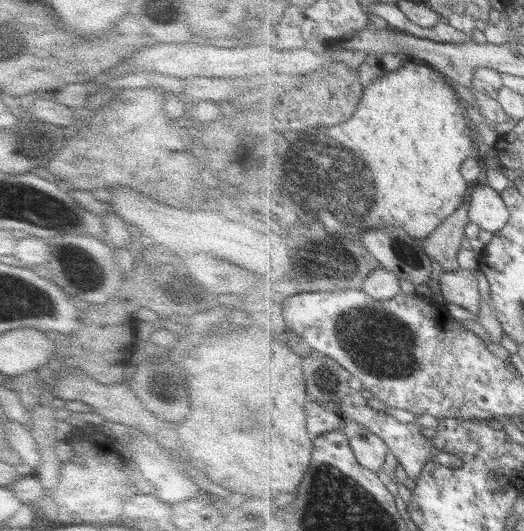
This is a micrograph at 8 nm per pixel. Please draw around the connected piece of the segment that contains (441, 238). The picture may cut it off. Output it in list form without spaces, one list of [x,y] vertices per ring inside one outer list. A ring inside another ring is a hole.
[[[469,198],[423,243],[424,251],[429,258],[438,262],[443,272],[460,269],[458,261],[461,242],[465,240],[466,226],[469,224]]]

